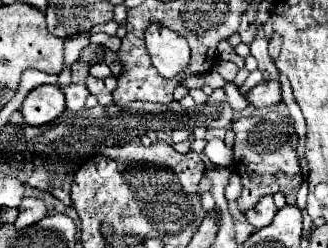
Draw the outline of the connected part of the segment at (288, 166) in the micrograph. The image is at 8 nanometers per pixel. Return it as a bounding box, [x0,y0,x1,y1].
[233,113,303,213]

